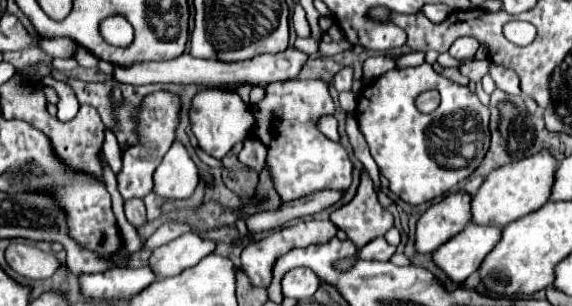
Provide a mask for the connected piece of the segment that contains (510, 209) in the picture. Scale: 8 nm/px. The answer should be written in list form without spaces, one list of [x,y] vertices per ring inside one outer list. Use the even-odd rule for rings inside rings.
[[[542,150],[540,154],[524,158],[522,162],[510,162],[510,166],[500,166],[498,170],[492,170],[472,200],[472,222],[504,228],[506,224],[538,210],[550,198],[556,168],[556,158],[548,150]]]

